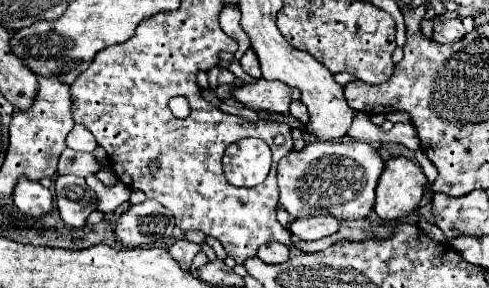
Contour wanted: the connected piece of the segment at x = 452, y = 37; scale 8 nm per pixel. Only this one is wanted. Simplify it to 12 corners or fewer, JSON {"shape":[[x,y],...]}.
{"shape":[[461,19],[433,25],[433,41],[455,43],[465,29]]}

